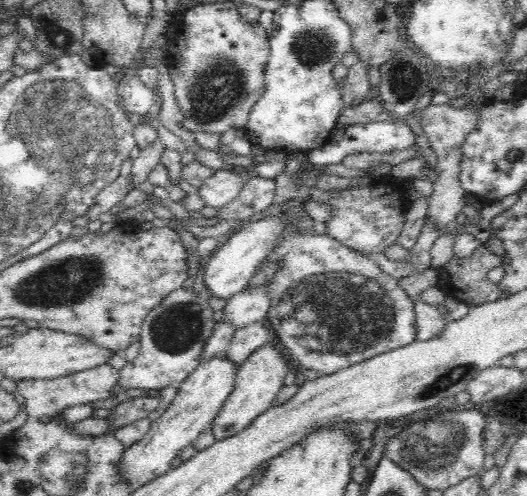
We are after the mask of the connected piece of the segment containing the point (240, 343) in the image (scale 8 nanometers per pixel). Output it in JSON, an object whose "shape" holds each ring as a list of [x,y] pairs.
{"shape":[[[260,320],[234,331],[230,344],[225,348],[225,356],[234,364],[241,365],[254,350],[270,342],[272,342],[272,332],[266,328],[266,321]]]}

